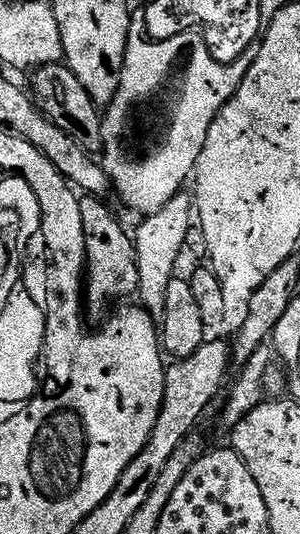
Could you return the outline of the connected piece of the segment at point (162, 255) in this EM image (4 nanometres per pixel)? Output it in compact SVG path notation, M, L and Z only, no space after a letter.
M178 194L169 200L164 206L160 208L157 212L152 215L143 218L139 223L141 223L136 231L134 232L134 260L137 263L137 277L138 285L136 288L137 295L139 294L141 299L146 301L154 307L161 306L162 299L166 293L166 287L173 278L174 263L178 259L178 253L182 249L184 239L188 235L188 223L191 219L192 221L192 205L190 205L187 199L184 197L185 194Z

